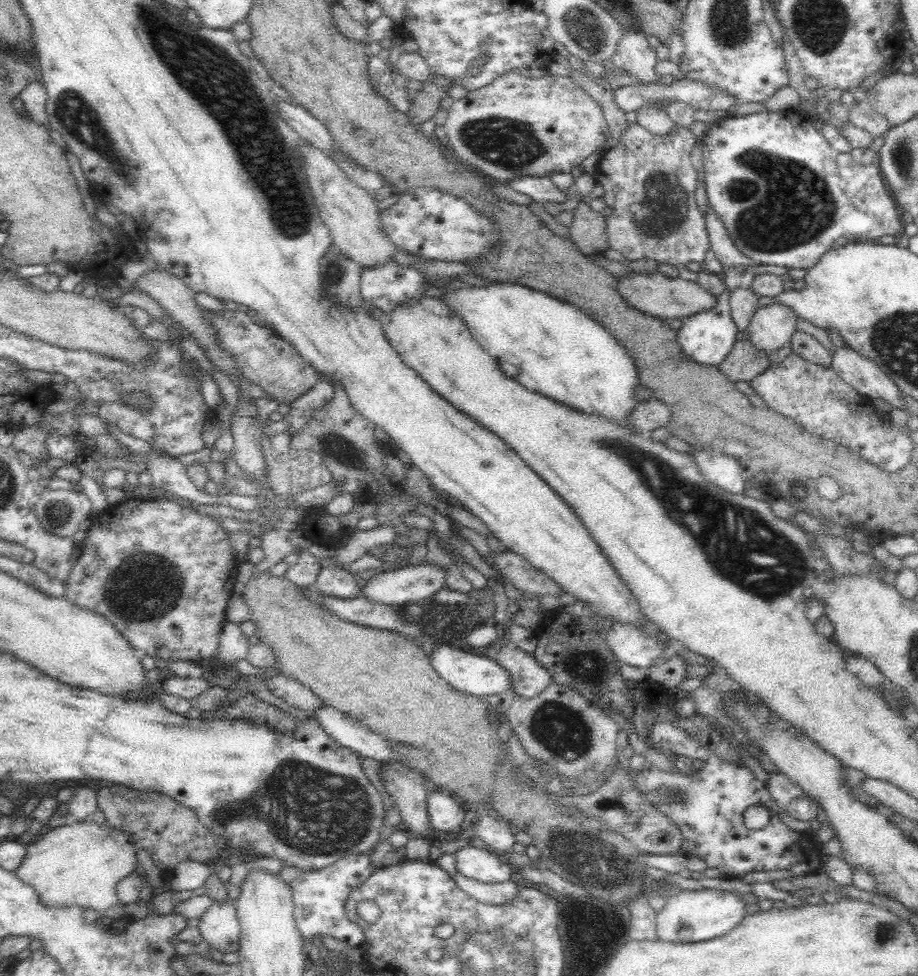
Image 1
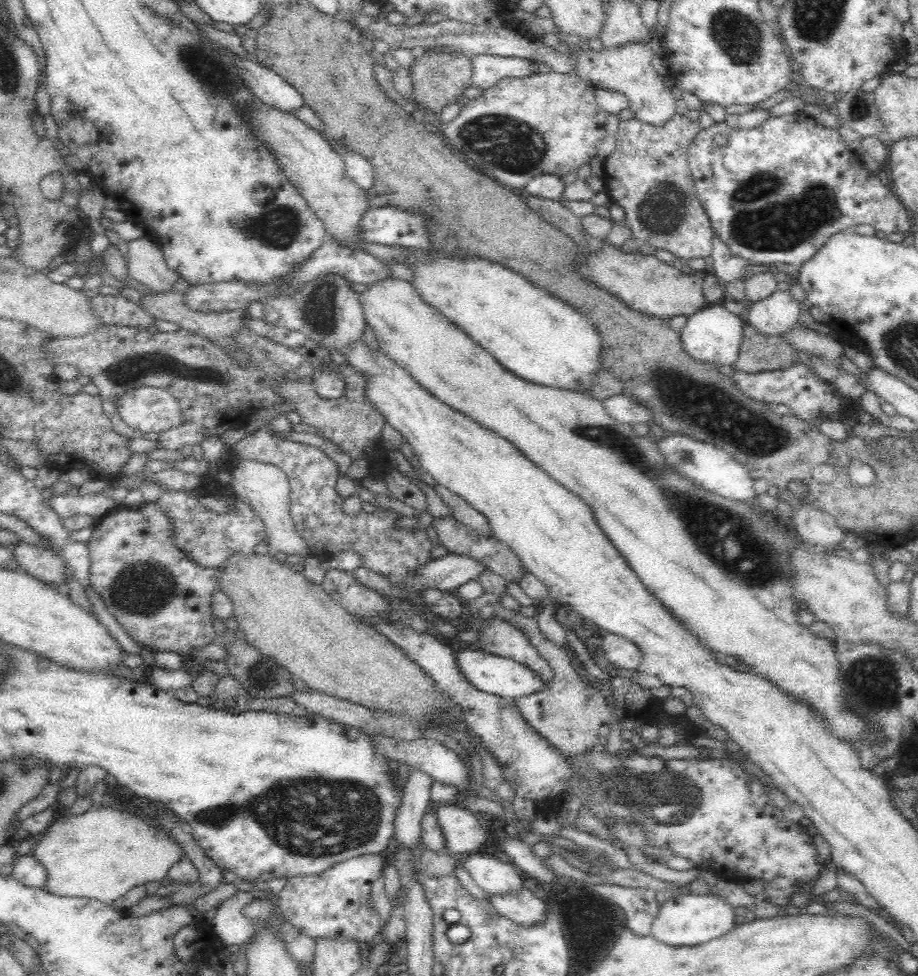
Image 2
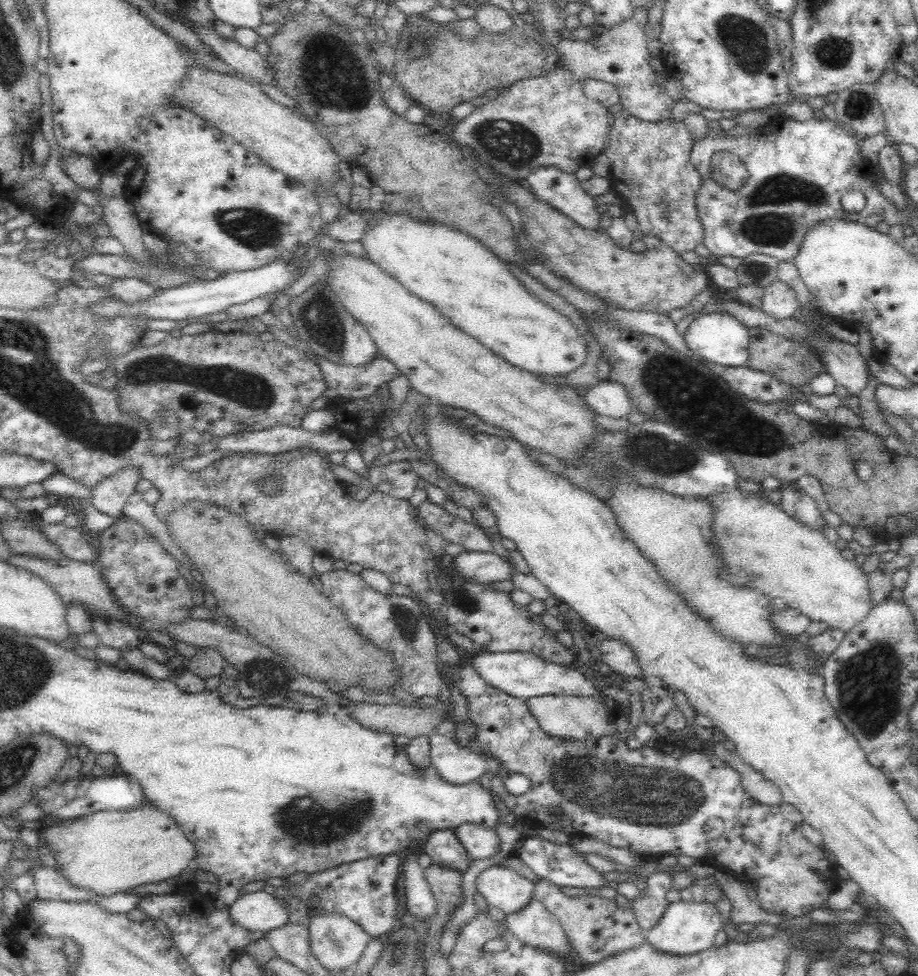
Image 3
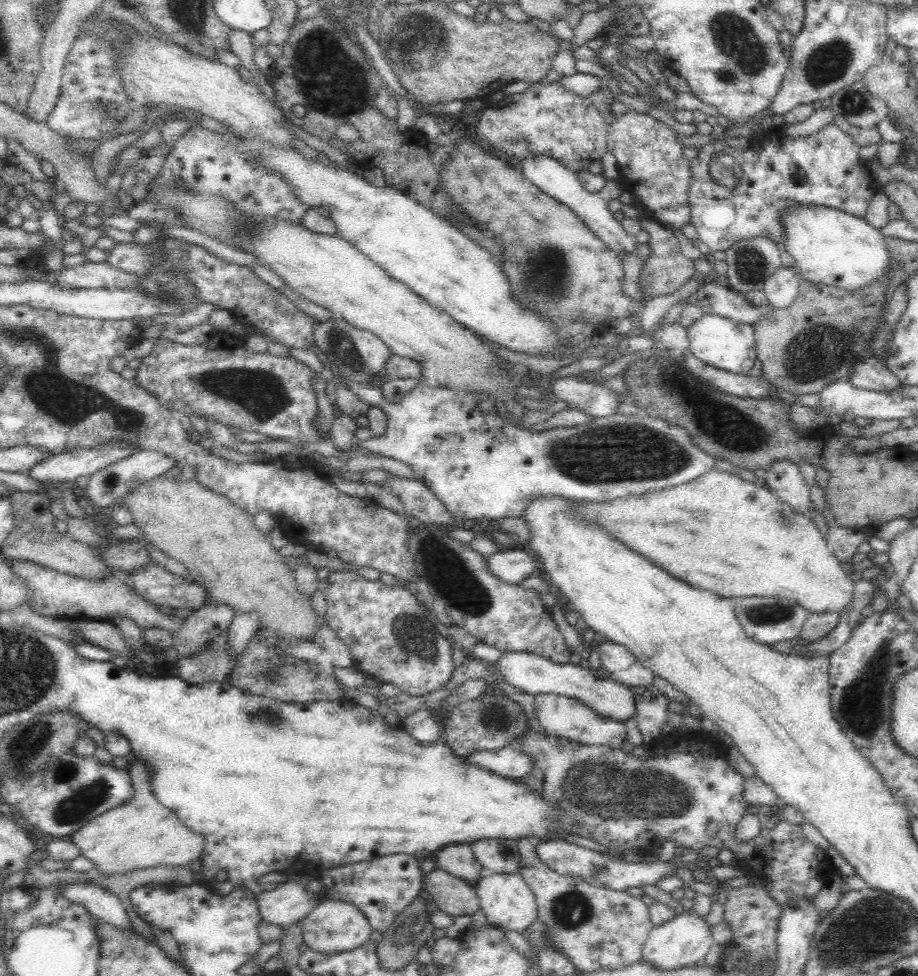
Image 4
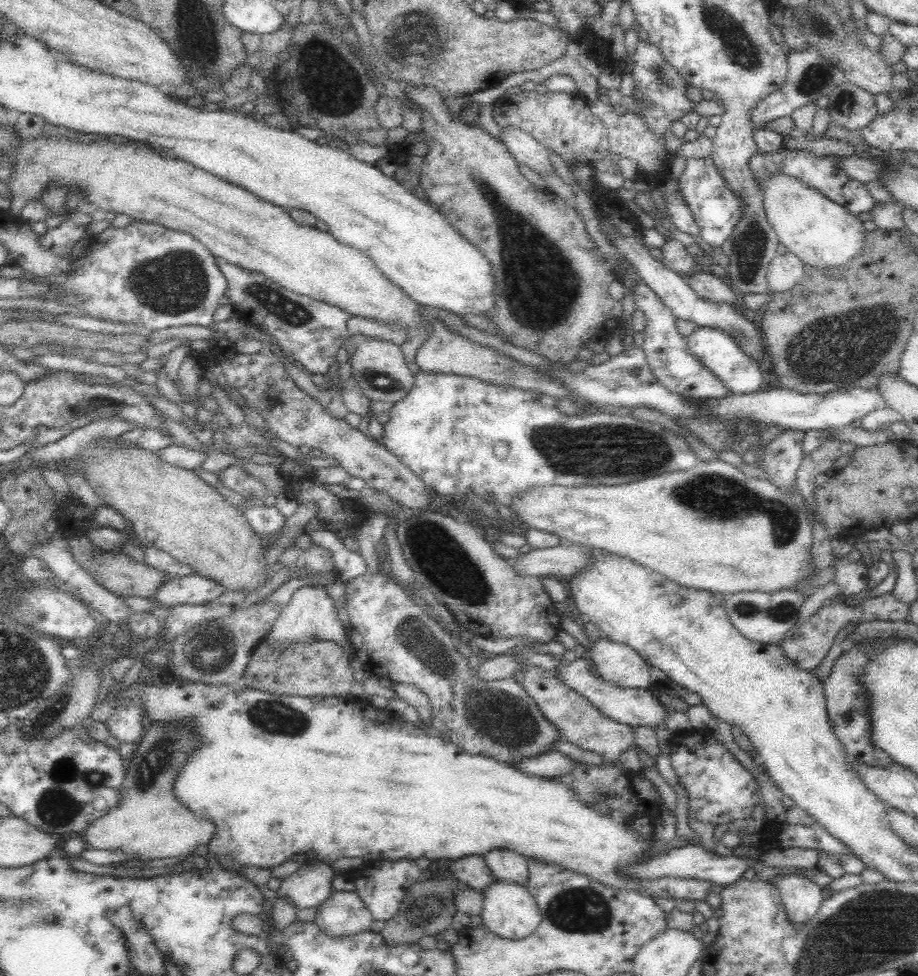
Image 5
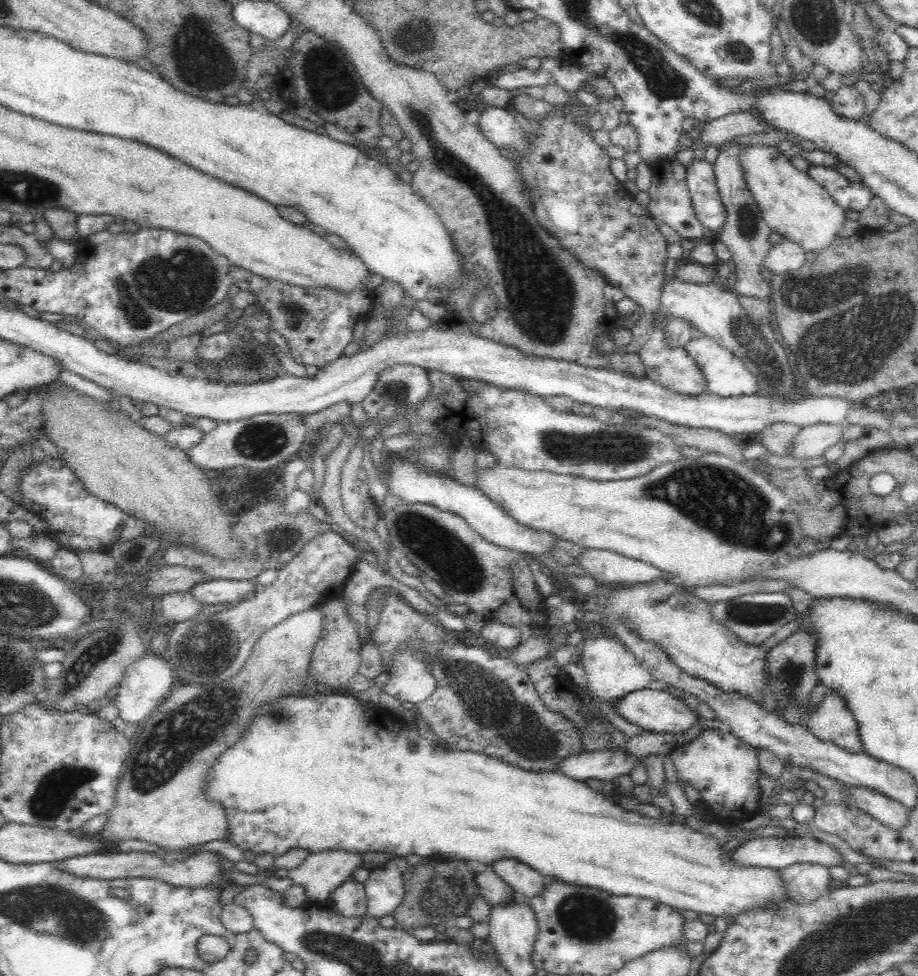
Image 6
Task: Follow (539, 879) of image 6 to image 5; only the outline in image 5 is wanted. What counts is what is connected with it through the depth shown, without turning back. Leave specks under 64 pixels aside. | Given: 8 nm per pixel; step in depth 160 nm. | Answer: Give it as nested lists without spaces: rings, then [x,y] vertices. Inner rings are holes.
[[[494,848],[481,855],[496,879],[527,884],[527,857],[510,849]]]

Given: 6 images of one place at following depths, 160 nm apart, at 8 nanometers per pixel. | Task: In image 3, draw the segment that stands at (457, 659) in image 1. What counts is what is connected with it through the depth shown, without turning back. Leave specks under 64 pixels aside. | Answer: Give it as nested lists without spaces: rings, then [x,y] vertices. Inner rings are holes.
[[[480,651],[466,660],[476,669],[476,673],[490,686],[509,696],[527,701],[536,696],[602,696],[580,671],[561,664],[549,663],[530,652],[486,652]]]

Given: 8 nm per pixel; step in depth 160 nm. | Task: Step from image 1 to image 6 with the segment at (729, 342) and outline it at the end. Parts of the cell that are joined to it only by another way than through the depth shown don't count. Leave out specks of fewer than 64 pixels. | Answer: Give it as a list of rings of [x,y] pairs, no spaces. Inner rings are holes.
[[[711,336],[692,337],[684,348],[703,372],[708,393],[728,397],[759,392],[756,376],[740,358]]]

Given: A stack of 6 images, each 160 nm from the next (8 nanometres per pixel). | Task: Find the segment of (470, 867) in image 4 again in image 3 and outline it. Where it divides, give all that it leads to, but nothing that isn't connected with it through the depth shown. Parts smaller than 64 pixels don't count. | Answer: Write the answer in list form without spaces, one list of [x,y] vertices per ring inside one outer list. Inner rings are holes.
[[[450,829],[434,830],[421,847],[422,853],[428,854],[434,864],[463,872],[471,863],[471,858],[464,850],[464,846],[457,839],[455,832]]]

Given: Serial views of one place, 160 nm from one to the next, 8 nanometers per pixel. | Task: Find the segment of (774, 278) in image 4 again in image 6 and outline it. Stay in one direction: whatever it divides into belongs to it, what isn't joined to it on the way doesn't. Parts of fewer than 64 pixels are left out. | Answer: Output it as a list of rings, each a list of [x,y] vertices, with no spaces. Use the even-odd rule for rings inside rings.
[[[783,239],[780,244],[770,248],[764,268],[767,274],[773,272],[774,276],[782,276],[802,268],[806,264],[806,259],[806,254],[798,244]]]

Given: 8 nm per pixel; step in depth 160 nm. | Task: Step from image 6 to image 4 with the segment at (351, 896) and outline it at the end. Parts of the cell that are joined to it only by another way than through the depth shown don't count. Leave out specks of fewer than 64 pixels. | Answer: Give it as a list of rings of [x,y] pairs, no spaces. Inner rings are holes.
[[[321,899],[301,921],[304,946],[322,954],[338,954],[351,951],[369,940],[373,931],[366,916],[352,903],[342,900]]]

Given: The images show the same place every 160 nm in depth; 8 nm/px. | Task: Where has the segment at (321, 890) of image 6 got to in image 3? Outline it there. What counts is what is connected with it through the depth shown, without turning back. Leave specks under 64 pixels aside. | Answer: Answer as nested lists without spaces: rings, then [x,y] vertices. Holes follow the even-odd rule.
[[[266,891],[240,895],[228,907],[232,923],[250,933],[264,933],[288,922],[287,905]]]

